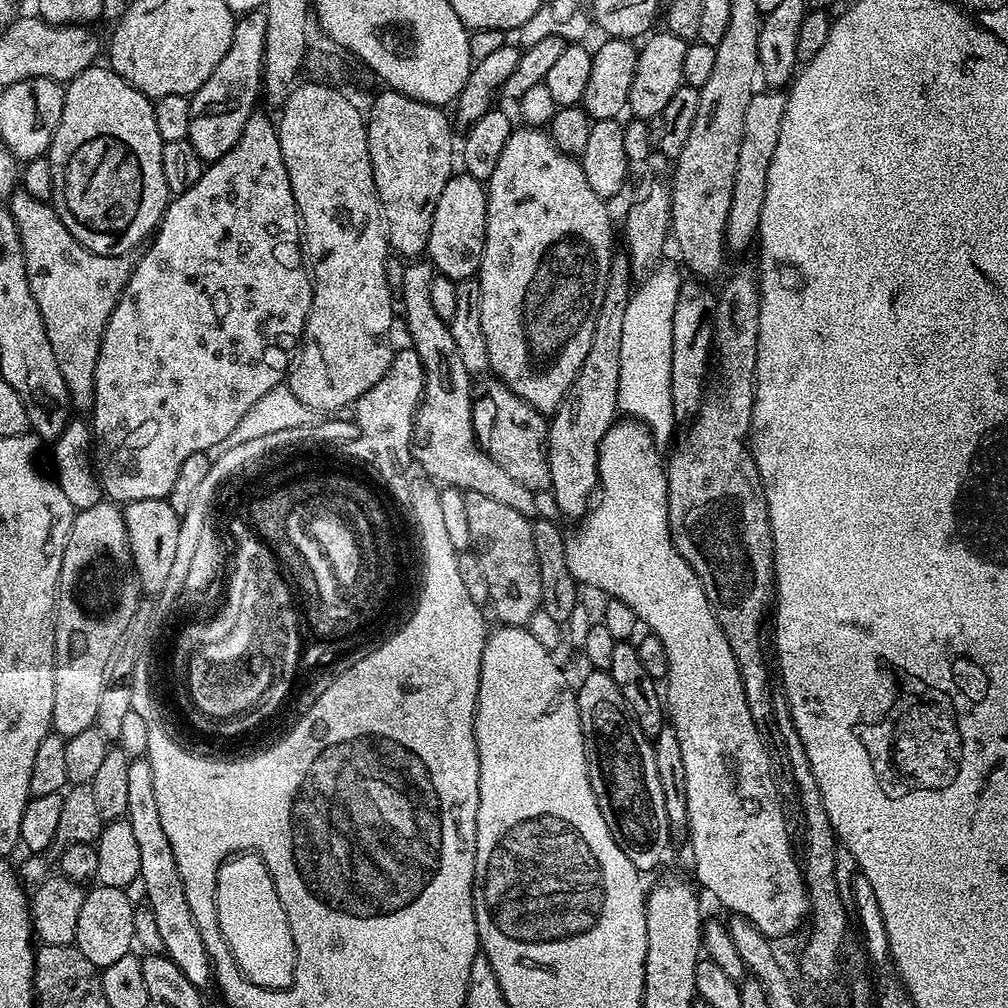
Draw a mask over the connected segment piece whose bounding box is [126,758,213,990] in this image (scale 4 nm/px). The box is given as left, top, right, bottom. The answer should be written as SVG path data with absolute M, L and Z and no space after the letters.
M147 758L129 759L127 771L127 813L126 819L134 830L135 841L139 847L138 876L146 882L146 906L154 914L154 923L158 926L158 935L162 937L164 952L194 982L198 989L207 989L213 983L212 959L202 946L198 935L198 926L194 926L194 914L186 902L186 890L182 890L182 878L178 878L178 866L174 862L174 850L166 842L166 833L162 830L162 818L158 818L158 802L154 799L154 774L150 770Z

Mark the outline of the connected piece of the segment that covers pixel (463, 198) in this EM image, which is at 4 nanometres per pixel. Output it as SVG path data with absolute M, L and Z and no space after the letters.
M453 174L442 190L442 198L438 198L438 206L434 210L434 226L430 226L427 259L439 275L457 282L471 280L479 273L484 243L486 242L486 218L488 217L488 194L485 185L467 174Z

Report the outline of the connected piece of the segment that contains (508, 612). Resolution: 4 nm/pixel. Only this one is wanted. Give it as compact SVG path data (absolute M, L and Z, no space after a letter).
M481 492L464 493L466 502L466 518L470 521L471 551L475 552L478 562L482 562L482 575L486 577L488 604L494 615L504 626L524 626L532 619L532 615L541 611L542 577L538 574L538 554L534 554L534 534L532 520L518 514L518 510L506 506L502 502L490 498Z

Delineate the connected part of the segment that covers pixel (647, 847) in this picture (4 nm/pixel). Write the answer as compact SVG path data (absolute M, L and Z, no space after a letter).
M589 671L589 676L575 689L576 705L580 707L580 725L584 735L584 753L588 759L588 777L594 790L594 798L598 798L598 806L602 810L602 818L606 818L606 826L610 826L610 834L614 834L614 842L622 846L622 854L634 862L634 866L642 874L648 874L664 860L668 852L668 819L666 818L666 798L662 798L662 785L658 783L658 766L654 766L654 750L652 740L640 729L636 716L630 710L626 698L622 698L622 690L614 686L614 678L608 671Z

